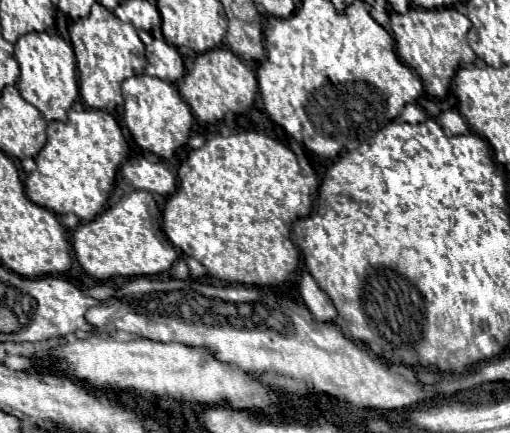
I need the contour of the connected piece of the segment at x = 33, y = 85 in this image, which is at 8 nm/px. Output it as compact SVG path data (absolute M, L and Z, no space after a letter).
M28 33L18 39L16 61L20 63L20 79L16 83L20 95L34 105L46 121L66 121L66 113L78 99L78 79L76 79L76 57L74 49L62 39L48 33Z

